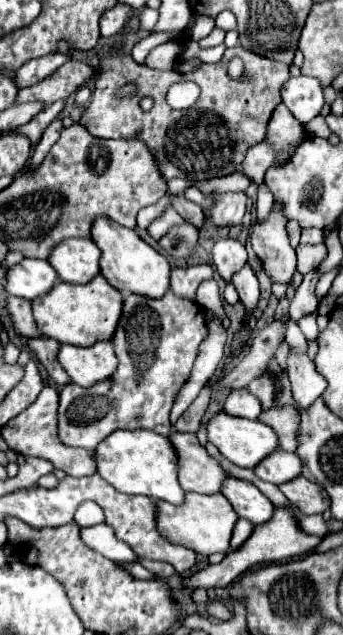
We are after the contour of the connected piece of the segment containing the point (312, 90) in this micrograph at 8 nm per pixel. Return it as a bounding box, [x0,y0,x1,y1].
[281,76,325,124]

